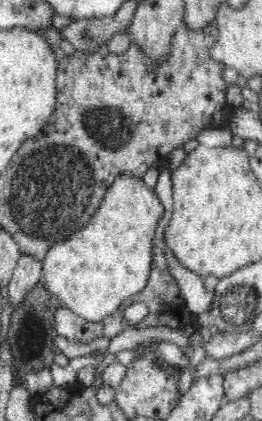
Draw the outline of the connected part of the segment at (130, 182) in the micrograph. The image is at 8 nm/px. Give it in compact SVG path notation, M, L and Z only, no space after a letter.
M119 173L117 177L113 179L113 183L107 187L105 195L101 199L101 203L97 206L97 211L93 213L93 217L89 219L82 226L81 229L71 233L65 241L54 242L49 247L49 251L46 253L46 257L42 260L42 282L46 286L47 291L51 293L53 297L59 299L62 305L74 311L85 322L101 322L106 319L107 316L115 312L126 299L139 294L147 285L147 281L150 279L150 266L153 263L153 245L156 243L156 236L159 234L157 231L157 225L159 225L159 219L163 217L163 206L157 198L157 194L151 188L149 188L141 177L133 177L131 173Z

